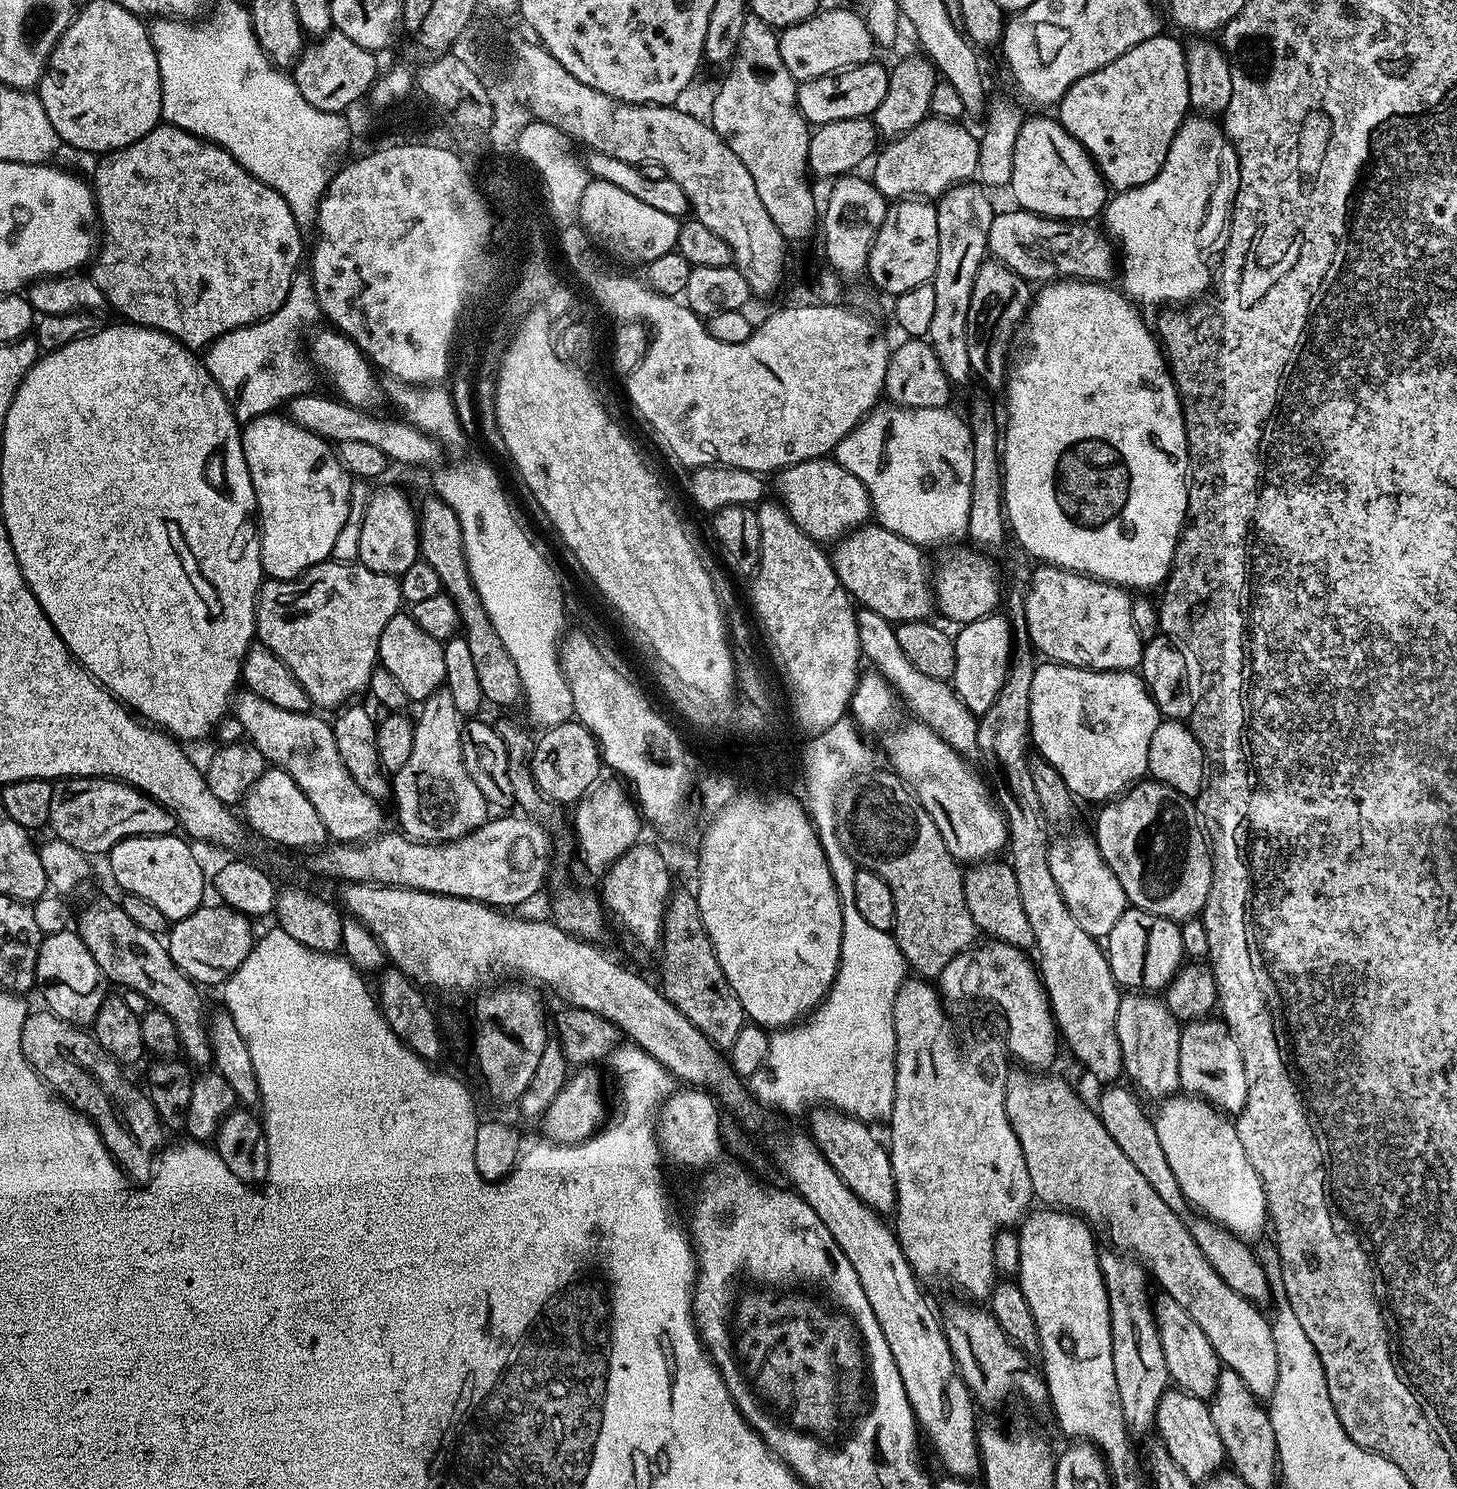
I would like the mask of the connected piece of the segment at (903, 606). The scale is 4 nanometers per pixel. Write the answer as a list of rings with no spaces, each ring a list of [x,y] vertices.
[[[869,522],[835,541],[830,559],[836,576],[849,596],[860,608],[874,610],[889,622],[928,620],[934,612],[934,597],[930,583],[930,568],[924,565],[921,545],[911,544],[894,534],[891,528],[882,528]]]

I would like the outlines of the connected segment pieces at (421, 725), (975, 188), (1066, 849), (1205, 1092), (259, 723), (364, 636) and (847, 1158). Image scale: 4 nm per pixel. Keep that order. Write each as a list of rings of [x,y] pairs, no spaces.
[[[447,686],[434,690],[426,699],[419,701],[420,713],[414,716],[412,729],[414,738],[410,746],[410,758],[402,770],[394,773],[394,783],[390,792],[396,795],[396,820],[399,831],[410,840],[419,840],[425,844],[443,844],[446,840],[457,840],[483,826],[484,821],[489,819],[490,805],[482,790],[474,786],[474,778],[464,765],[462,758],[462,742],[460,734],[462,731],[462,717],[458,706],[454,706],[454,694],[450,694]]]
[[[979,183],[956,184],[935,201],[938,218],[938,266],[932,275],[934,286],[934,314],[930,318],[928,344],[938,356],[938,363],[953,386],[973,379],[969,351],[966,350],[966,314],[969,313],[970,294],[974,291],[974,274],[989,255],[988,235],[994,207],[987,191]]]
[[[1080,832],[1077,836],[1068,836],[1065,840],[1049,843],[1050,874],[1054,874],[1054,882],[1058,882],[1058,890],[1070,910],[1078,926],[1086,930],[1086,934],[1097,938],[1107,938],[1110,930],[1114,930],[1114,922],[1122,918],[1124,909],[1129,907],[1126,894],[1122,890],[1122,882],[1106,866],[1102,854],[1096,845],[1095,835]]]
[[[1223,1019],[1191,1020],[1181,1027],[1178,1074],[1180,1088],[1187,1095],[1206,1100],[1225,1114],[1238,1114],[1246,1106],[1248,1087],[1246,1070],[1242,1062],[1242,1050]]]
[[[240,690],[234,696],[234,716],[242,724],[244,736],[264,755],[267,763],[273,768],[286,770],[306,798],[314,805],[314,810],[318,810],[318,818],[322,818],[322,826],[326,826],[329,837],[336,842],[359,842],[369,839],[381,831],[380,823],[384,816],[380,813],[377,797],[366,794],[354,778],[350,778],[350,770],[342,762],[338,754],[338,742],[334,742],[332,725],[320,716],[312,716],[311,711],[294,712],[292,710],[282,710],[282,706],[274,706],[274,702],[266,702],[266,698],[258,698],[258,694],[247,690]]]
[[[325,562],[296,577],[295,580],[265,579],[256,594],[256,636],[298,678],[309,701],[320,708],[339,709],[353,699],[355,692],[363,693],[370,674],[378,667],[380,639],[386,622],[401,611],[400,581],[355,563]]]
[[[816,1106],[807,1113],[807,1131],[813,1143],[830,1166],[838,1172],[838,1177],[857,1195],[857,1198],[877,1214],[891,1213],[896,1206],[896,1183],[892,1173],[892,1158],[887,1147],[876,1141],[865,1121],[854,1116],[846,1116],[834,1108]]]

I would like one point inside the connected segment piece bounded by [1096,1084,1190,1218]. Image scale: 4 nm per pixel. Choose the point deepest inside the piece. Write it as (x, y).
(1136, 1135)

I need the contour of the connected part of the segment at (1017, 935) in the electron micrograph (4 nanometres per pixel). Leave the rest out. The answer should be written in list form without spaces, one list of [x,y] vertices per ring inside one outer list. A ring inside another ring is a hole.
[[[999,859],[976,862],[972,869],[964,872],[964,893],[966,906],[974,918],[977,929],[985,932],[985,937],[1001,940],[1015,948],[1031,949],[1034,945],[1034,930],[1030,930],[1030,921],[1026,918],[1026,909],[1022,907],[1022,898],[1018,898],[1018,878],[1014,878],[1011,863],[999,864]]]

